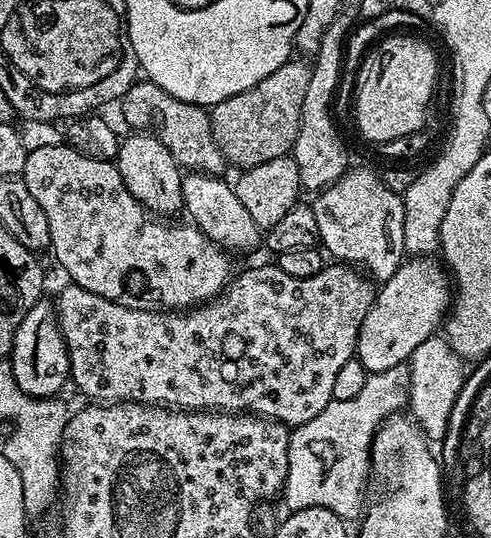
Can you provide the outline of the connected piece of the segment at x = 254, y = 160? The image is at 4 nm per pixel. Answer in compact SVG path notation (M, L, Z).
M292 58L273 70L269 78L261 78L255 88L210 105L213 138L228 165L236 164L236 169L246 170L269 162L269 158L288 155L294 149L301 122L301 102L305 102L310 77L311 64L303 58Z

